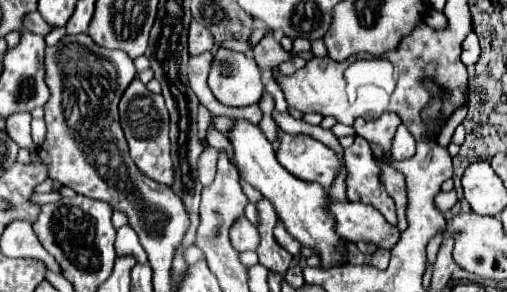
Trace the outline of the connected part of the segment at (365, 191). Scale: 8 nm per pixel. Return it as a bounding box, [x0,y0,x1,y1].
[344,136,397,224]

